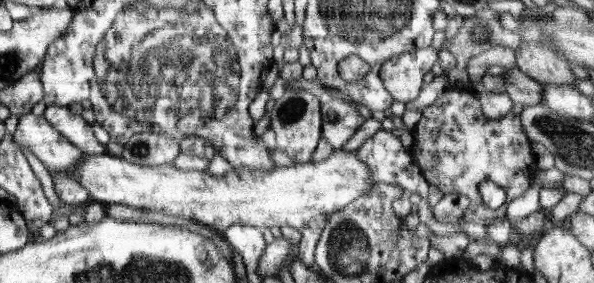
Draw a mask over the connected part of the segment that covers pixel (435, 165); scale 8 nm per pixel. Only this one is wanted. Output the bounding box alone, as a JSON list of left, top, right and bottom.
[412,91,536,223]

